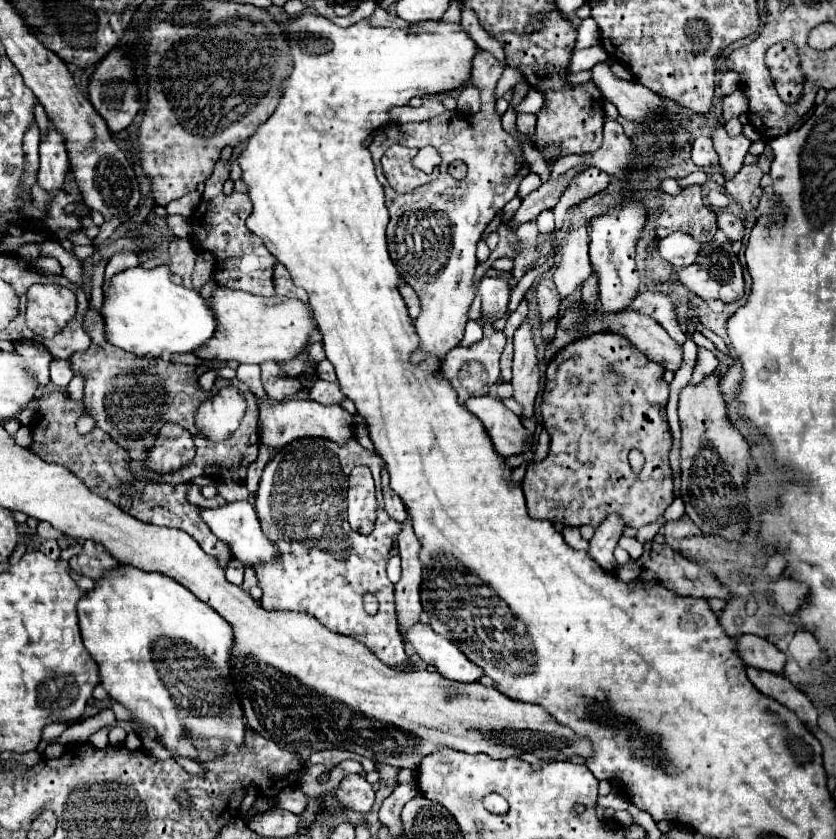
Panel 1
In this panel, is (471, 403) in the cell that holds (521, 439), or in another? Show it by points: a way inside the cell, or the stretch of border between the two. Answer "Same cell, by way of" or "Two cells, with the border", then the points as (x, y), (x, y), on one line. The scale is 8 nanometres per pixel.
Same cell, by way of (498, 423)

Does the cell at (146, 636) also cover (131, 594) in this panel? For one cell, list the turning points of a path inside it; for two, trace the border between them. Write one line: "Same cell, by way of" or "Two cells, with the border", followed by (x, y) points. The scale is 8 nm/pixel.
Same cell, by way of (141, 615)

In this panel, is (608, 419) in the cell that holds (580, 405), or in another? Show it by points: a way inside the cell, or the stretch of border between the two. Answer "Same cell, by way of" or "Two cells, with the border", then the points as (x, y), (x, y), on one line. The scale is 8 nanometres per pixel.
Same cell, by way of (595, 405)

